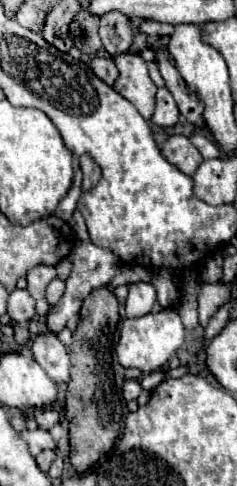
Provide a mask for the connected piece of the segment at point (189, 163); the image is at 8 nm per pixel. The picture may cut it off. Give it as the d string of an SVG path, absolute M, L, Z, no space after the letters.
M172 135L162 147L162 155L186 175L194 175L204 161L198 149L184 135Z

